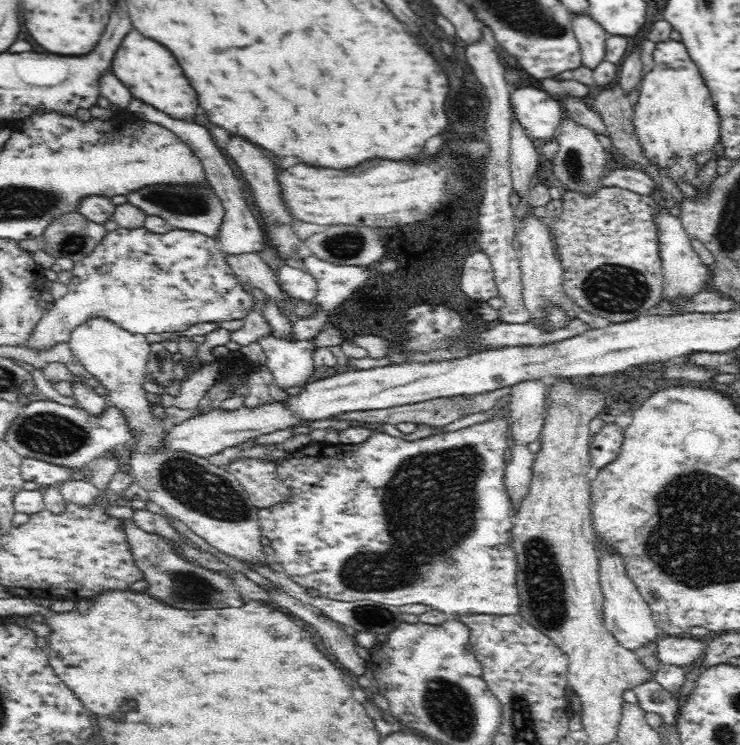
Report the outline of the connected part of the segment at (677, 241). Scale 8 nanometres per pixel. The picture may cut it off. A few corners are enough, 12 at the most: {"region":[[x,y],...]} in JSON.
{"region":[[659,207],[661,299],[704,290],[710,267],[679,218]]}

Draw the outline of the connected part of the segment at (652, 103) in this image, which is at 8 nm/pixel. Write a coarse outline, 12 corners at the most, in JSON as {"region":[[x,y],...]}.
{"region":[[656,43],[634,124],[650,161],[711,158],[720,113],[686,45]]}

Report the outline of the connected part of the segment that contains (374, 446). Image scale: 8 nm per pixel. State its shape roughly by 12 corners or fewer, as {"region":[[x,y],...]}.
{"region":[[509,409],[312,441],[259,509],[321,596],[519,616]]}

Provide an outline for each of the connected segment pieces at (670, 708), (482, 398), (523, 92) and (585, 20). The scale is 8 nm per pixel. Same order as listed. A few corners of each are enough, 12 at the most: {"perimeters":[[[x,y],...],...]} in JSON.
{"perimeters":[[[658,682],[635,687],[645,712],[664,717],[666,729],[676,724],[678,702]],[[513,386],[380,410],[344,412],[364,424],[414,422],[435,427],[488,410]],[[541,89],[511,92],[515,122],[531,139],[552,140],[561,102]],[[587,12],[574,14],[572,26],[583,66],[594,70],[605,59],[610,34]]]}

